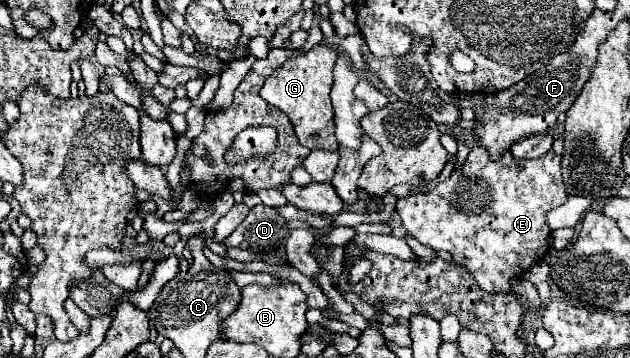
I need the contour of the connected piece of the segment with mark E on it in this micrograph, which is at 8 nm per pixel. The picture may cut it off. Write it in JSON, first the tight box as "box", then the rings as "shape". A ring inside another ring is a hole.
{"box":[395,146,567,294],"shape":[[[475,146],[463,164],[465,168],[453,172],[429,194],[401,196],[395,210],[411,236],[433,250],[449,252],[459,266],[469,270],[481,290],[491,294],[511,292],[511,280],[529,270],[531,264],[541,262],[549,250],[551,228],[547,226],[545,214],[567,200],[559,162],[561,156],[553,152],[535,160],[519,160],[507,152],[499,162],[491,162],[489,154],[481,146]]]}

